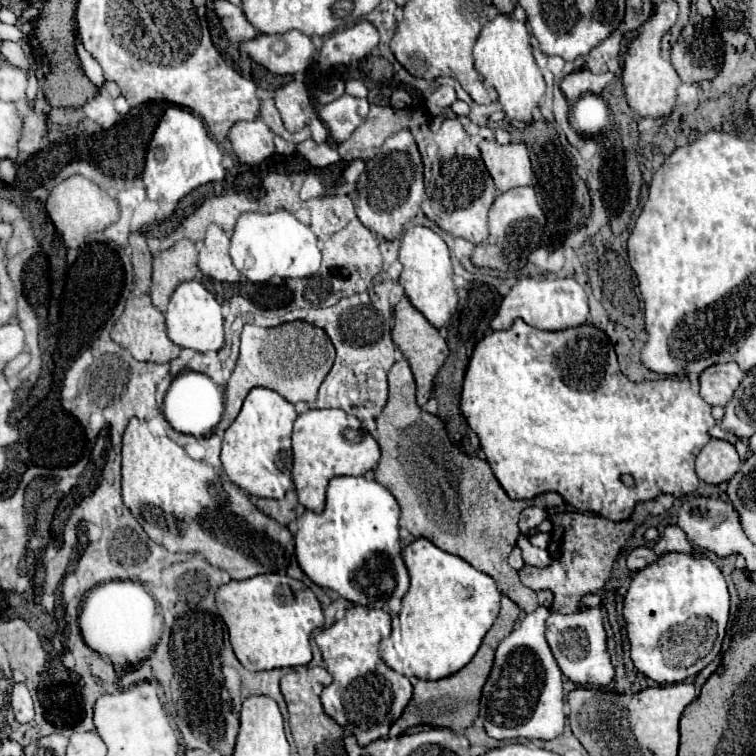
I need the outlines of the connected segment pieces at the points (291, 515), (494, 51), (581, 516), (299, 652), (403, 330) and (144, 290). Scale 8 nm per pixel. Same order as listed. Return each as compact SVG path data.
M294 490L286 493L282 501L274 499L260 498L256 501L256 507L266 513L268 517L274 517L280 523L292 523L296 519L296 507L298 505L297 494Z
M498 15L494 21L488 21L474 45L474 67L496 89L498 103L508 119L532 123L532 109L542 99L546 83L534 61L526 23L514 21L508 15Z
M660 495L652 501L642 501L634 507L632 515L624 521L610 521L594 513L578 513L578 511L562 511L552 513L552 541L550 541L550 555L552 563L544 569L524 565L518 575L522 585L530 587L532 591L548 589L554 595L552 611L556 613L576 613L582 609L582 597L588 593L596 593L604 587L610 577L612 565L618 557L620 547L632 535L632 531L642 525L646 519L656 517L672 507L674 499L670 495Z
M278 573L220 585L216 591L216 607L228 627L238 661L250 671L308 665L312 659L310 633L324 625L316 595L302 581Z
M402 297L396 307L394 307L394 329L392 329L392 339L394 339L394 345L402 351L402 355L408 359L410 363L410 369L412 369L412 375L416 379L416 387L418 387L418 405L422 407L430 393L432 393L432 381L438 373L438 369L442 367L442 363L446 361L448 357L448 347L446 347L446 341L440 337L438 329L432 327L426 317L412 307L412 303L408 301L408 297Z
M132 233L130 235L130 247L132 247L132 265L134 265L134 275L136 275L136 287L130 293L126 301L126 309L122 317L116 321L112 327L112 339L128 349L134 359L138 361L154 361L154 363L168 363L180 355L180 347L172 343L166 335L166 325L164 325L164 315L154 309L150 301L150 273L152 273L152 255L148 251L146 239L142 233Z

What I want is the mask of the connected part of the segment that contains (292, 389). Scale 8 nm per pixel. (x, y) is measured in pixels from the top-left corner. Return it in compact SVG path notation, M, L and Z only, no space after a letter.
M306 321L282 323L278 327L258 327L258 325L244 325L240 335L240 357L232 371L232 377L226 385L226 401L224 413L218 423L218 429L224 431L240 413L240 407L254 387L268 387L280 393L286 401L306 401L314 403L318 397L318 387L332 369L334 363L334 345L328 335Z

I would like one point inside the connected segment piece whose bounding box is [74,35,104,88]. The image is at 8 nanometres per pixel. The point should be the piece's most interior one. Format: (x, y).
(91, 68)

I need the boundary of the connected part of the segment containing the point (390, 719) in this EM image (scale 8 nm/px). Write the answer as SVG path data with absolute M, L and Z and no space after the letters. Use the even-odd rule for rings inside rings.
M358 605L358 607L348 609L344 619L336 621L328 629L322 629L314 637L316 645L322 651L322 659L326 661L326 669L334 677L334 681L328 687L324 687L320 693L322 707L340 727L344 727L346 731L356 735L358 745L362 745L362 747L366 747L368 743L372 743L376 739L386 739L390 725L402 715L404 707L408 705L408 701L412 697L410 681L404 675L392 671L378 655L378 643L382 641L384 635L390 635L390 615L382 609L366 609L366 607Z

